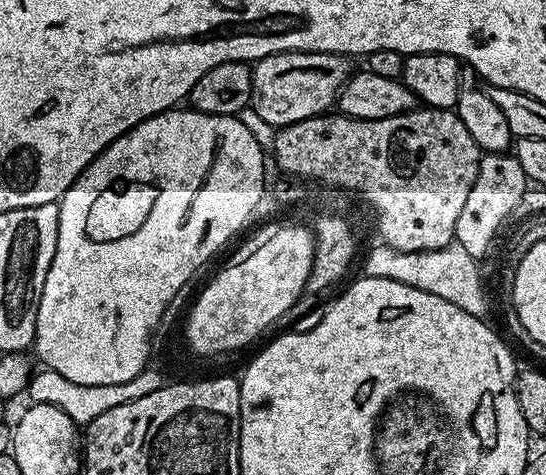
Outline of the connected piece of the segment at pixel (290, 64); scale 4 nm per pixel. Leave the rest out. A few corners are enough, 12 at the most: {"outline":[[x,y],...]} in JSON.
{"outline":[[334,52],[252,65],[250,105],[274,130],[324,116],[351,75]]}

